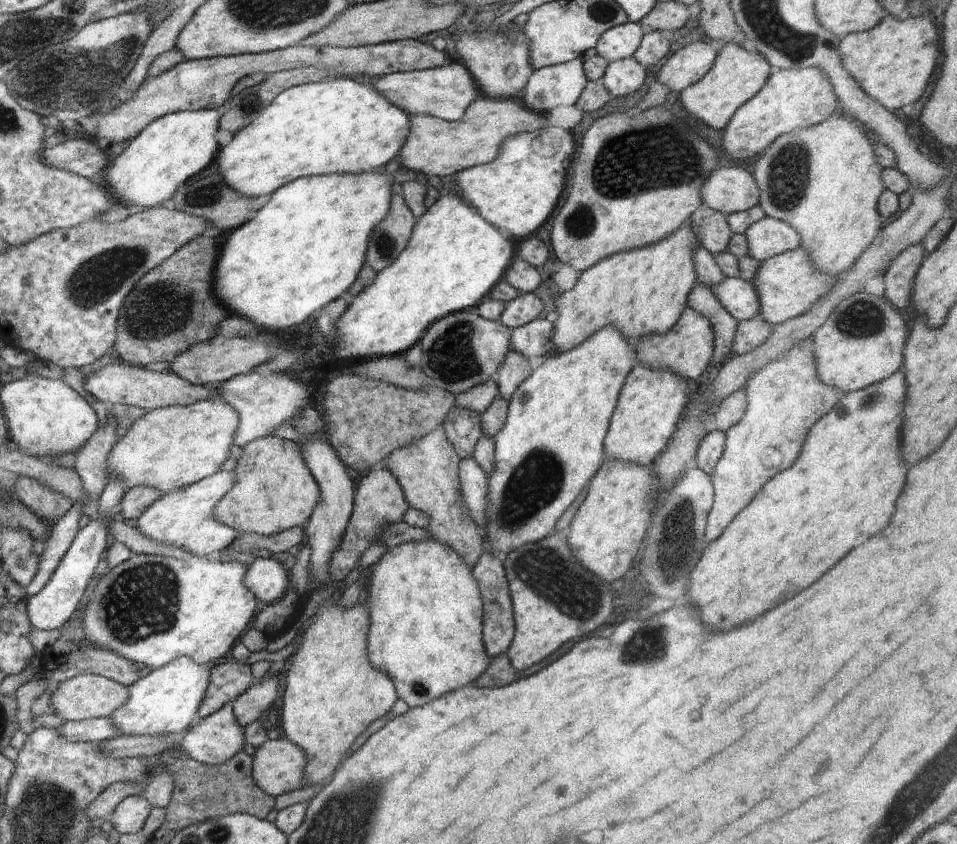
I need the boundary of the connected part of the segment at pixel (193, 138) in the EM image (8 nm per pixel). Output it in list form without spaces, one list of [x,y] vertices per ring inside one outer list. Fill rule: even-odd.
[[[201,109],[200,111],[184,111],[164,115],[158,120],[151,122],[143,131],[136,135],[122,153],[112,162],[105,180],[106,184],[114,193],[116,200],[120,200],[120,205],[124,208],[155,209],[162,207],[166,200],[174,198],[176,188],[184,184],[186,180],[192,179],[206,166],[210,166],[214,154],[218,152],[218,142],[214,140],[214,134],[218,130],[218,119],[222,118],[220,109]]]

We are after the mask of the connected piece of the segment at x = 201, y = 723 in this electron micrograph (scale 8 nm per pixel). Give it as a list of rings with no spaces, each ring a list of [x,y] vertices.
[[[226,704],[214,715],[207,716],[205,719],[195,720],[190,729],[186,730],[184,738],[179,742],[182,750],[195,761],[201,763],[219,765],[228,762],[246,744],[244,728],[237,720],[234,713],[234,704]]]

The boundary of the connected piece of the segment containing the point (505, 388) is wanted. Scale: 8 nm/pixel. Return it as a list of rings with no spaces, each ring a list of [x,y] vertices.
[[[511,348],[497,370],[498,395],[510,400],[516,388],[530,376],[533,365],[531,360]]]

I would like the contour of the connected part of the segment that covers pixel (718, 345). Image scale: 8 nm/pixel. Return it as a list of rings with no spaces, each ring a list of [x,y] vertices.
[[[702,283],[697,284],[690,291],[687,298],[687,306],[700,313],[710,321],[714,335],[714,354],[711,362],[716,365],[718,360],[729,358],[731,344],[737,327],[728,311],[720,304],[712,288]]]

